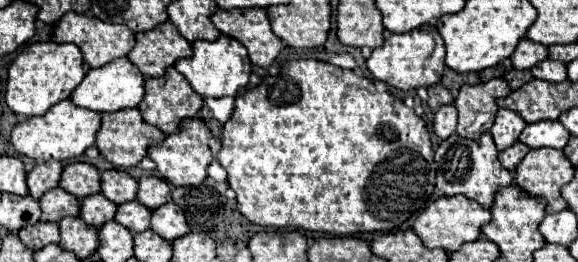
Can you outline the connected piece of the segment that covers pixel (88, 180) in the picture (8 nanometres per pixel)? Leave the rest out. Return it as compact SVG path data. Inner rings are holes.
M73 162L63 168L59 186L77 198L97 194L99 192L99 170L87 162Z

